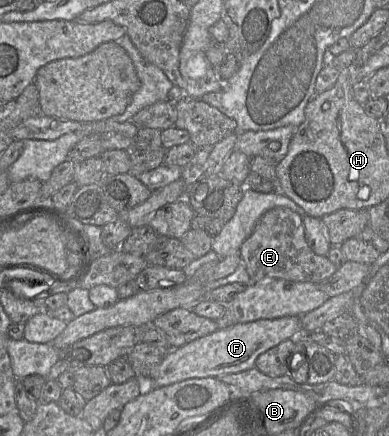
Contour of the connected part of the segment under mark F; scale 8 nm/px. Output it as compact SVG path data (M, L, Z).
M289 316L276 319L260 319L248 323L237 323L226 329L195 339L177 349L167 352L151 381L152 388L168 386L194 378L217 378L236 374L255 367L257 358L281 342L302 336L300 317Z

